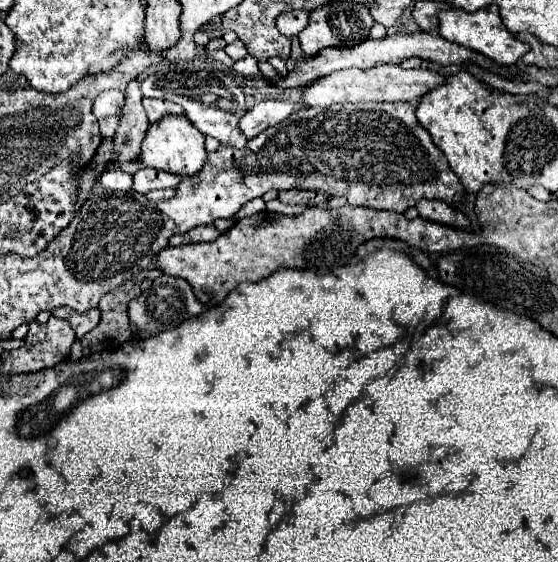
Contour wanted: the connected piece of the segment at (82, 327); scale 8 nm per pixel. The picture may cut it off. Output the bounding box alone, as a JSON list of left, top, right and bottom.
[53,309,99,337]

